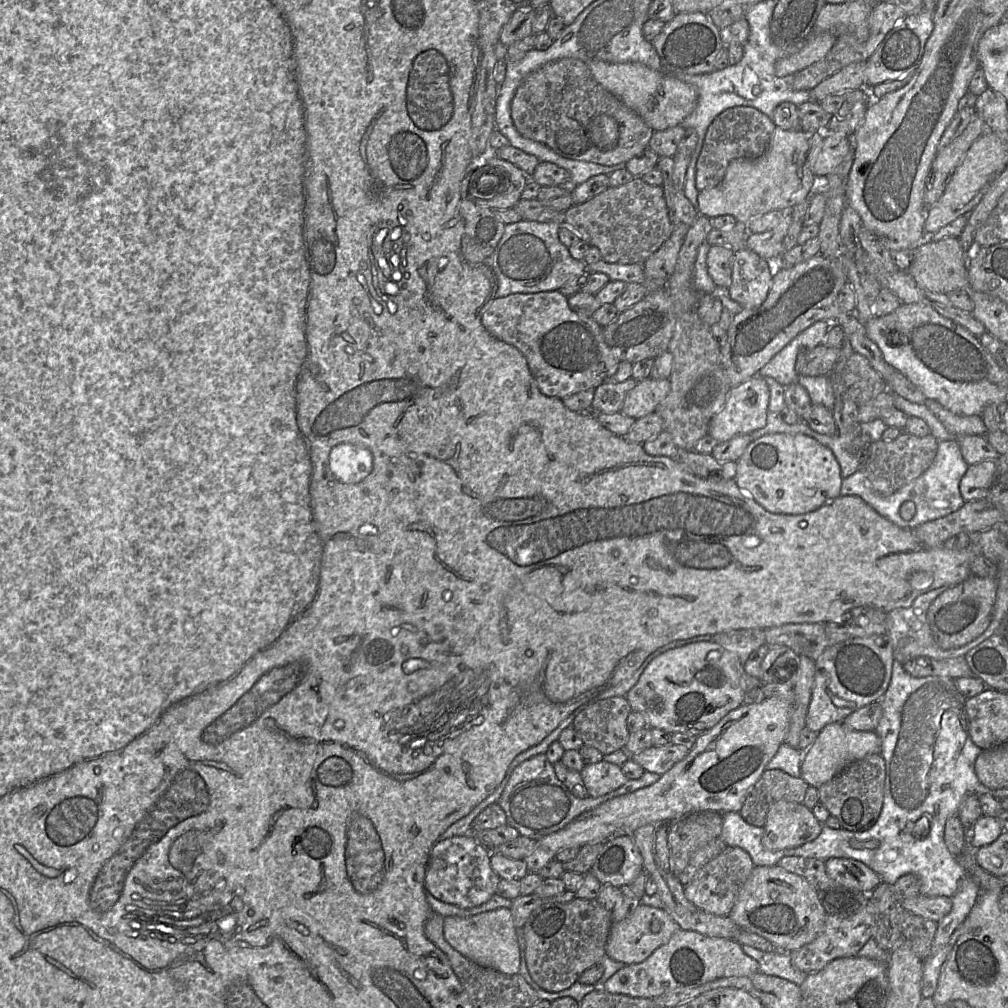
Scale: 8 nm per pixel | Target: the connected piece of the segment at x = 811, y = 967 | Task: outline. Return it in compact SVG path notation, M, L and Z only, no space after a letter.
M870 896L866 907L850 917L826 915L822 932L812 942L788 952L791 963L800 971L811 974L821 970L834 959L857 956L865 943L873 937L874 924L874 906L870 901Z

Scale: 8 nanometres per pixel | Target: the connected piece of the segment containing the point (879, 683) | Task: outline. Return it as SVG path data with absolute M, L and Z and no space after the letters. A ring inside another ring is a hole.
M886 634L857 637L829 645L814 661L815 676L806 715L806 727L819 732L827 724L841 722L852 712L879 701L887 691L895 660Z

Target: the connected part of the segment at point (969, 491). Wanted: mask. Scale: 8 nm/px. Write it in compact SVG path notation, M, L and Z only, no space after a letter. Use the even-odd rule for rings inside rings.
M995 460L969 465L959 484L963 499L966 502L986 499L989 489L994 483L995 475Z

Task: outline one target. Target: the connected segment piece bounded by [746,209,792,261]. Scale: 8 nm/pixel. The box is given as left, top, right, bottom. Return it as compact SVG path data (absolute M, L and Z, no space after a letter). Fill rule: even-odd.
M792 209L781 210L784 214L781 222L773 229L762 233L749 233L746 241L746 247L765 260L780 259L783 253L783 239L789 229L792 222Z

